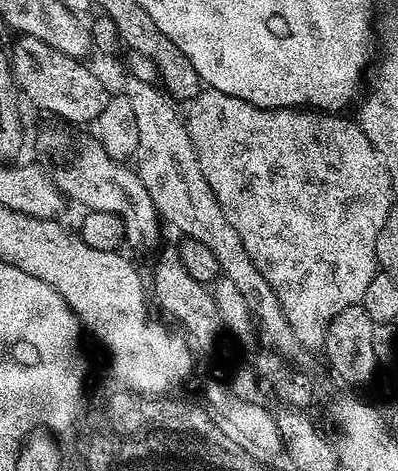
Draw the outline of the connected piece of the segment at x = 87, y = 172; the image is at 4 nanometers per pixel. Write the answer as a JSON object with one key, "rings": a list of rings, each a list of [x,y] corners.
{"rings":[[[70,126],[47,127],[35,139],[35,147],[51,163],[56,163],[53,178],[56,186],[68,200],[80,203],[87,211],[113,213],[123,220],[123,237],[126,246],[143,251],[146,247],[160,246],[159,225],[161,218],[155,211],[145,185],[134,166],[118,159],[111,159],[98,143],[94,134],[75,135]]]}

